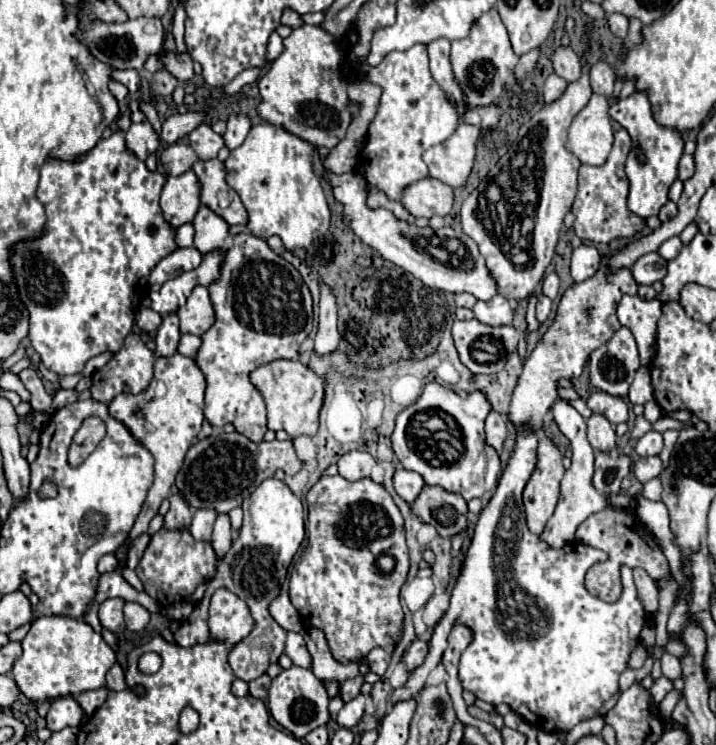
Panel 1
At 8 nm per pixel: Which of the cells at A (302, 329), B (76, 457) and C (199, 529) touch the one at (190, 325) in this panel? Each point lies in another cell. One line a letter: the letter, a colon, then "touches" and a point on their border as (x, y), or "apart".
A: touches (213, 311)
B: apart
C: apart

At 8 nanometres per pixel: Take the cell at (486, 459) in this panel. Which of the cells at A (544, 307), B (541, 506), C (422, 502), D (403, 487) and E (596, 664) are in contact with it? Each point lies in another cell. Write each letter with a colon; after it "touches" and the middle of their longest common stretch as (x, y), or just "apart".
A: apart
B: apart
C: touches (448, 490)
D: touches (414, 472)
E: touches (495, 484)

